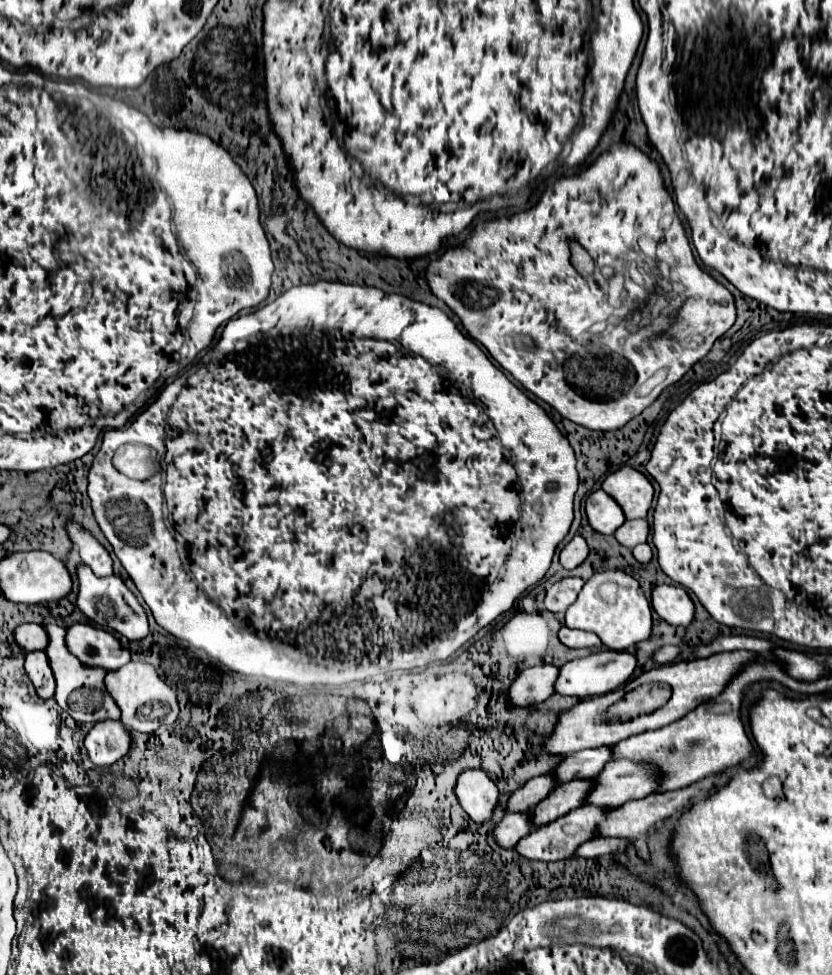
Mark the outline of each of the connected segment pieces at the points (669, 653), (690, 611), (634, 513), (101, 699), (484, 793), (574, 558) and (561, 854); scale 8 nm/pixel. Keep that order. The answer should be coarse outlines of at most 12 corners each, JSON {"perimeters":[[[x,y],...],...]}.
{"perimeters":[[[679,645],[661,647],[653,661],[667,665],[673,663],[681,647]],[[657,585],[651,605],[669,625],[687,627],[695,603],[679,585]],[[625,465],[603,481],[627,519],[645,519],[653,485]],[[47,625],[57,703],[81,723],[119,719],[103,667],[67,647],[67,627]],[[481,769],[459,775],[455,795],[479,825],[491,821],[499,789]],[[575,535],[561,551],[561,565],[575,569],[587,559],[589,545]],[[585,805],[537,827],[519,855],[561,861],[599,837],[609,807]]]}

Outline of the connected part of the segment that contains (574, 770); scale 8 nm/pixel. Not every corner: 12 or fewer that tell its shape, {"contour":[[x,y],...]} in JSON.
{"contour":[[611,745],[567,755],[559,783],[593,779],[613,759]]}

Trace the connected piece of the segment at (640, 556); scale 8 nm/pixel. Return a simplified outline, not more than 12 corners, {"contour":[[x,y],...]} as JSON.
{"contour":[[647,543],[633,549],[639,563],[649,563],[653,551]]}

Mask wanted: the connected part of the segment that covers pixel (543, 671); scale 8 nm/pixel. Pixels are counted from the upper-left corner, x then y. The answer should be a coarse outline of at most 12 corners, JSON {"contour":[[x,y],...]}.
{"contour":[[529,667],[509,687],[521,707],[555,693],[559,667]]}

